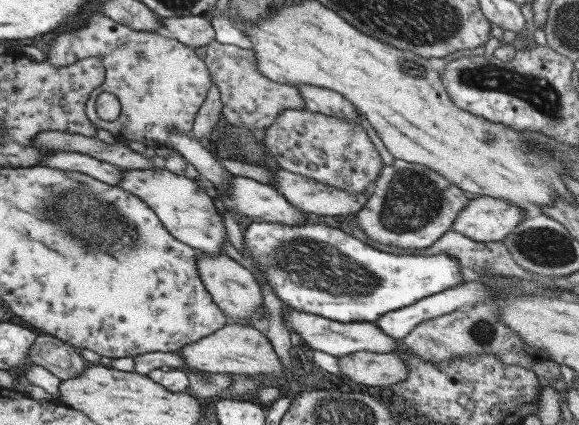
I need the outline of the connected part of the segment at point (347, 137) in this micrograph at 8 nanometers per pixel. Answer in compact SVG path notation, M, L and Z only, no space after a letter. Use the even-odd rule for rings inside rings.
M306 109L280 111L278 117L263 129L262 137L266 153L278 164L276 168L343 189L349 195L372 189L383 167L378 152L360 123L342 121Z

